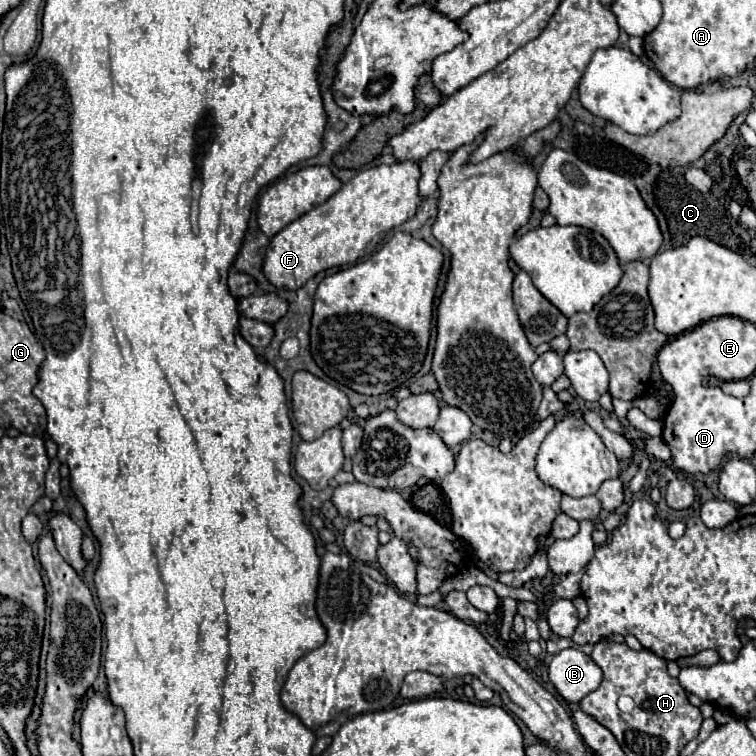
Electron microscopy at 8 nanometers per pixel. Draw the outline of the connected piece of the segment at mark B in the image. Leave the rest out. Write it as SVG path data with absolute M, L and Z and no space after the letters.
M566 648L558 652L552 658L548 672L556 692L572 704L578 704L602 682L602 670L592 662L590 656L576 648Z

